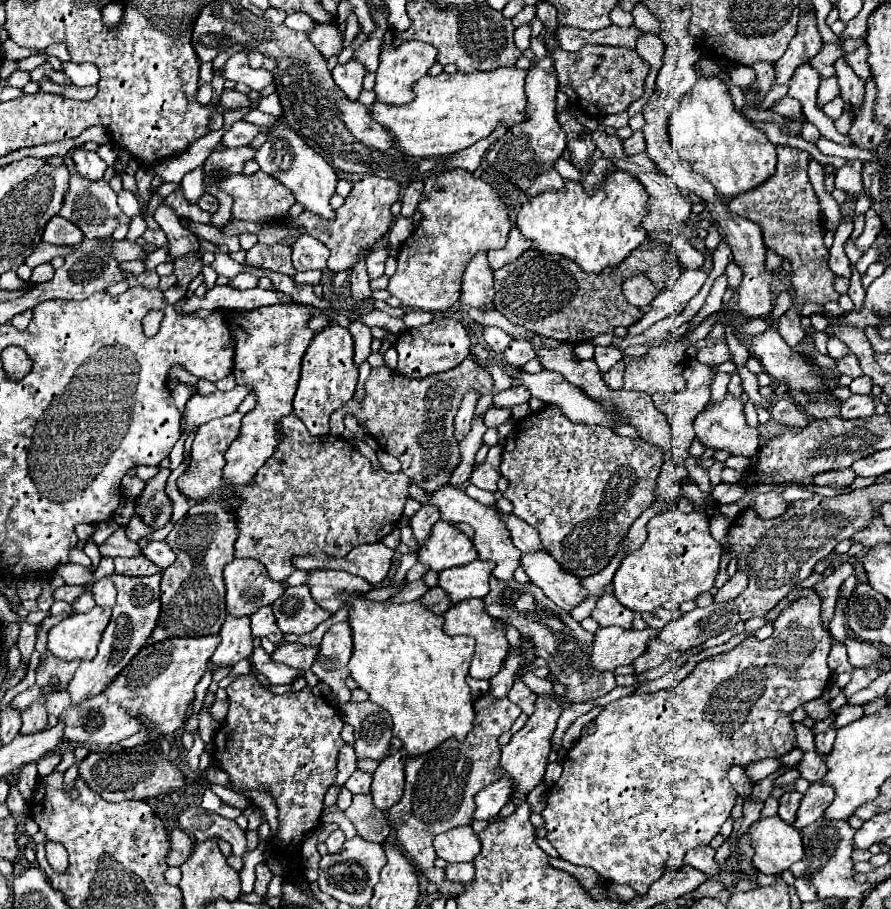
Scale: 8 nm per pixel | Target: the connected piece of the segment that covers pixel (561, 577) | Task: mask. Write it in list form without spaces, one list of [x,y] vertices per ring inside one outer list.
[[[545,551],[529,553],[521,557],[521,565],[529,579],[543,589],[543,593],[559,605],[563,611],[573,611],[581,601],[585,601],[587,591],[581,579],[563,571],[559,563]]]

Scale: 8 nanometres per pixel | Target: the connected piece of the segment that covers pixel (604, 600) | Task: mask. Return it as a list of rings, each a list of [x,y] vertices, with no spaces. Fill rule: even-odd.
[[[605,593],[599,601],[597,601],[597,607],[591,615],[599,627],[609,627],[609,625],[619,625],[623,629],[631,629],[631,623],[633,623],[633,617],[635,613],[633,611],[627,611],[627,607],[623,607],[613,593]]]

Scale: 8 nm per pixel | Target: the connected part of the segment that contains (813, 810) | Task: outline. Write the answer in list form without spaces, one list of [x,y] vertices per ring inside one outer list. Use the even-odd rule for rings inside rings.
[[[813,783],[801,799],[801,807],[795,819],[795,829],[803,829],[815,819],[819,819],[825,813],[825,809],[833,803],[833,797],[835,797],[835,791],[831,785]]]

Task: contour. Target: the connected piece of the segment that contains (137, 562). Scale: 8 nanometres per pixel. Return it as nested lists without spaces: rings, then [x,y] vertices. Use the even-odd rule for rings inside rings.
[[[137,555],[137,557],[131,557],[131,559],[115,559],[115,573],[117,575],[127,575],[127,577],[145,577],[145,575],[155,575],[159,573],[161,569],[151,563],[147,557],[143,555]]]

